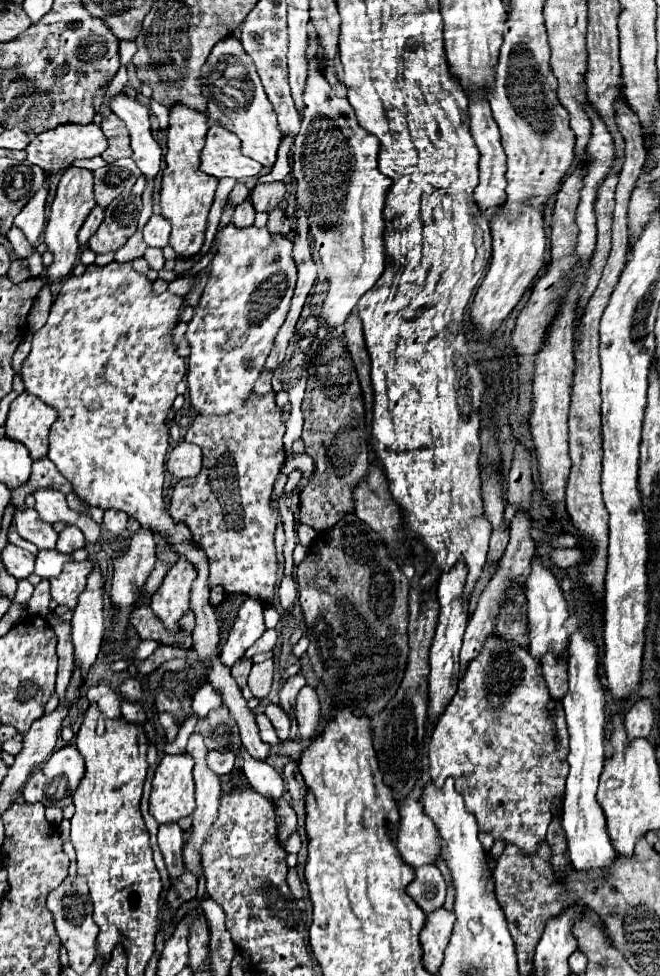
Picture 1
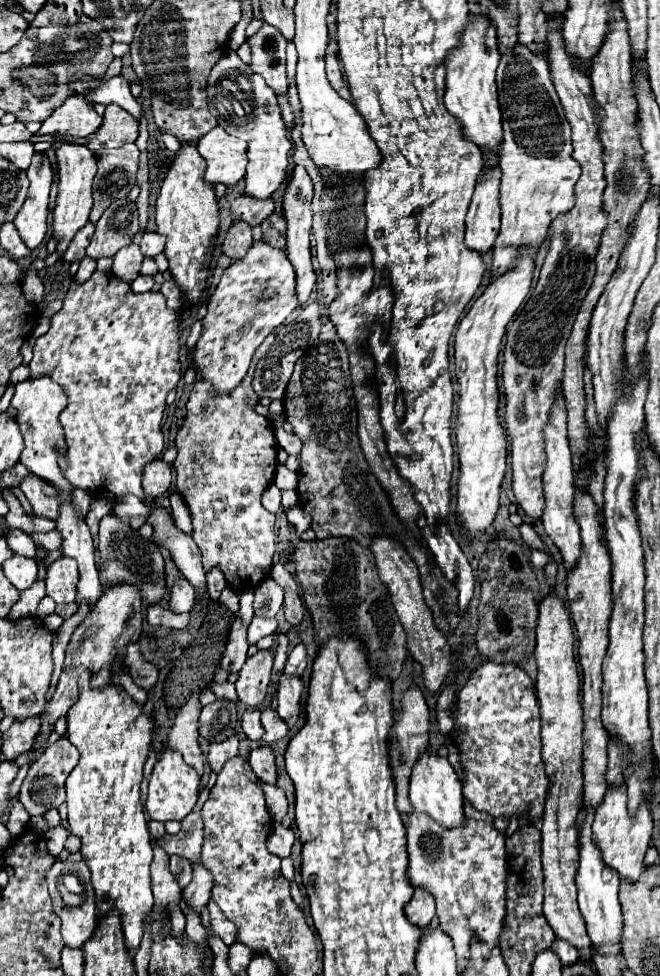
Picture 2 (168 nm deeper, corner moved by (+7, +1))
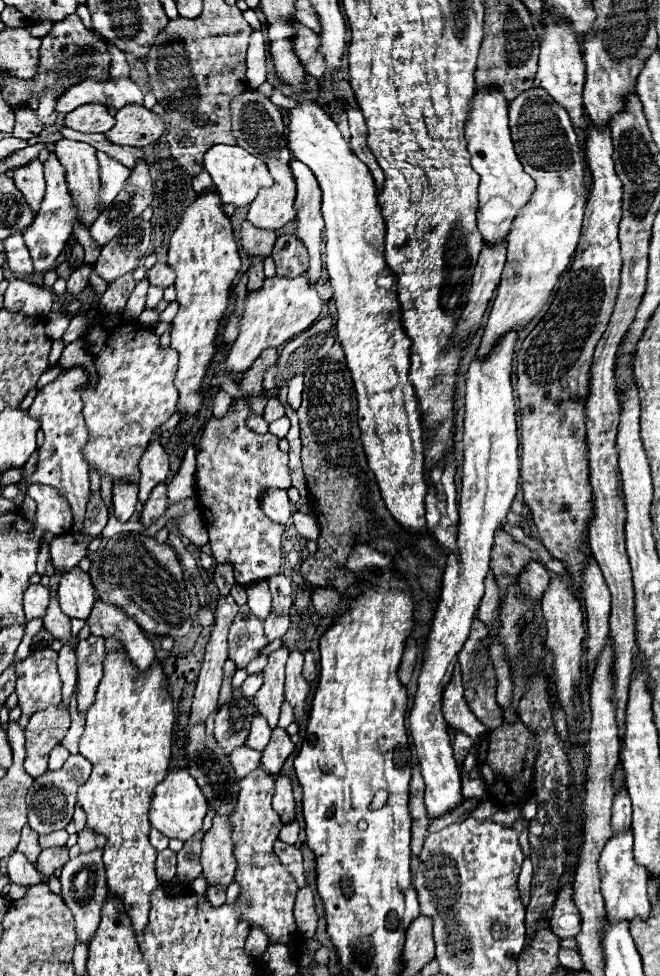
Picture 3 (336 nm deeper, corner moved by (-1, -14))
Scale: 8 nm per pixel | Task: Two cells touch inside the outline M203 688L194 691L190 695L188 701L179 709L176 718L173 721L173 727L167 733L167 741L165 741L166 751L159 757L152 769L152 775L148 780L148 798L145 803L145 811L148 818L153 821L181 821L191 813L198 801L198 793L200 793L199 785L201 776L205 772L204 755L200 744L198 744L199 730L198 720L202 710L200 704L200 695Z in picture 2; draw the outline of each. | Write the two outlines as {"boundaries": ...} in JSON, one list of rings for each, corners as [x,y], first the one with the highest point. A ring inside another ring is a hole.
{"boundaries":[[[[203,688],[194,691],[188,701],[179,709],[173,721],[173,727],[167,733],[165,747],[182,755],[184,761],[194,768],[200,776],[205,772],[204,755],[198,744],[199,730],[198,720],[202,710],[200,695]]],[[[166,748],[166,751],[159,757],[152,769],[152,775],[148,780],[148,798],[145,803],[145,811],[148,813],[148,818],[153,821],[181,821],[191,813],[198,801],[198,793],[200,793],[199,785],[201,776],[194,768],[190,767],[182,755],[174,750]]]]}

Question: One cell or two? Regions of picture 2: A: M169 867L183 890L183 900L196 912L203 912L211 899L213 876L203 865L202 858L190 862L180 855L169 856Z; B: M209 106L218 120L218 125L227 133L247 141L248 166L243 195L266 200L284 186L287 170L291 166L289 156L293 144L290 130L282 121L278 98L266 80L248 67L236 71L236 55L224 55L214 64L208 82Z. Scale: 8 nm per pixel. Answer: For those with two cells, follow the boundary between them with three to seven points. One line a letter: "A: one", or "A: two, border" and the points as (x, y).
A: two, border (191, 862), (192, 876), (183, 890)
B: one

